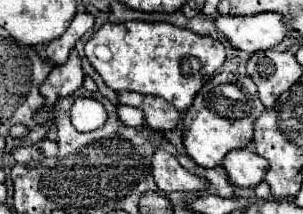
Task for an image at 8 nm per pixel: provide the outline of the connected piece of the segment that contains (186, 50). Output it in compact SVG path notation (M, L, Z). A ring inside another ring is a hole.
M125 21L125 23L105 23L85 43L85 55L89 63L97 69L97 73L103 77L105 85L111 87L113 91L137 91L143 95L157 95L181 111L189 109L197 91L223 65L225 47L217 39L203 37L191 29L175 27L173 23L167 21Z

